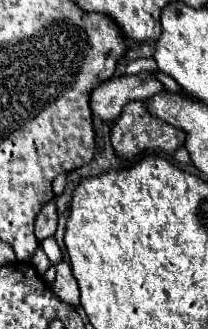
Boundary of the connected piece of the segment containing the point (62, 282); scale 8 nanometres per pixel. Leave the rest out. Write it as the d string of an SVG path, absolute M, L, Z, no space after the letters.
M58 261L56 263L56 283L52 285L52 289L62 301L66 301L66 303L70 303L74 307L78 305L80 289L78 289L78 283L76 283L72 271L70 271L68 261Z

